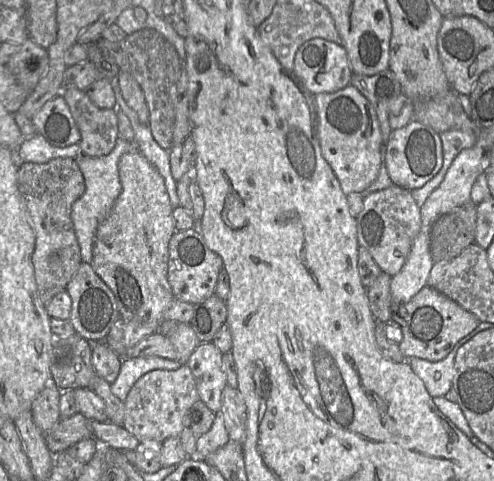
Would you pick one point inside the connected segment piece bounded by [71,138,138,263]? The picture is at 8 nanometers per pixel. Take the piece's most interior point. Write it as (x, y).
(103, 185)

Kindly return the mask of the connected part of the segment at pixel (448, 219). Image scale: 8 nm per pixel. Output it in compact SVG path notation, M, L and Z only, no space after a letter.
M469 201L441 215L430 228L433 261L449 261L475 242L477 205Z

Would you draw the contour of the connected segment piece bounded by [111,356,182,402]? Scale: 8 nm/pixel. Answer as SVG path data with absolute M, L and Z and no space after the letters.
M158 356L122 358L119 375L111 384L111 392L125 402L132 386L146 373L156 369L178 370L181 365L177 360Z

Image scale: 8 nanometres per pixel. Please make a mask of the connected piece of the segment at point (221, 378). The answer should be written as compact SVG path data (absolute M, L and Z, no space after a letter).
M212 342L200 343L186 365L192 371L200 399L219 414L222 391L227 385L222 352Z

